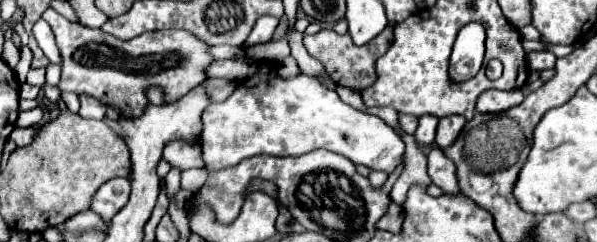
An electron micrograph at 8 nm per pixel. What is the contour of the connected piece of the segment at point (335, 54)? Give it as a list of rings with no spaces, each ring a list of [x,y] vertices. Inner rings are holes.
[[[387,25],[387,29],[383,29],[383,33],[379,33],[379,37],[375,37],[371,43],[361,45],[361,47],[353,45],[349,33],[339,35],[339,33],[329,31],[329,29],[321,29],[315,35],[305,35],[303,37],[305,49],[309,51],[311,57],[319,59],[325,65],[331,79],[337,85],[343,85],[343,87],[349,87],[349,89],[355,89],[355,91],[363,91],[365,87],[369,87],[375,81],[375,77],[377,77],[375,75],[375,61],[381,55],[387,53],[391,41],[393,41],[393,25]]]

